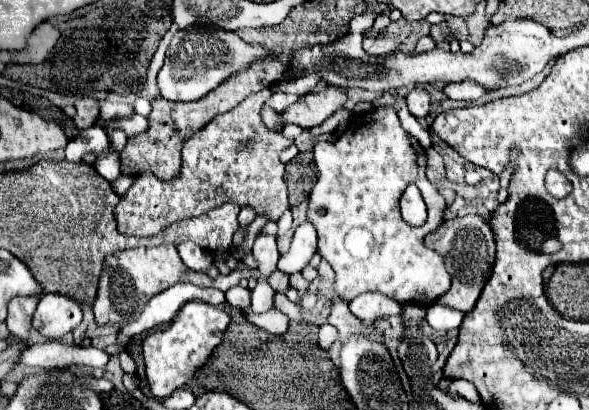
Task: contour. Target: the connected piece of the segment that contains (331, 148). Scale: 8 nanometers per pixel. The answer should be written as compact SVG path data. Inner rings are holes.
M374 108L372 112L354 114L352 124L338 136L334 142L320 140L314 146L314 162L318 166L318 182L308 196L308 212L310 224L314 224L318 232L318 254L330 262L336 272L336 292L342 300L350 302L354 296L362 292L382 292L400 304L418 302L422 306L430 306L450 288L450 274L444 268L442 256L434 250L426 248L422 236L434 232L442 224L442 216L446 210L444 198L440 192L428 182L426 170L426 154L424 148L400 126L396 110ZM408 184L416 184L422 192L422 198L428 208L428 218L422 226L410 226L400 216L400 196Z

